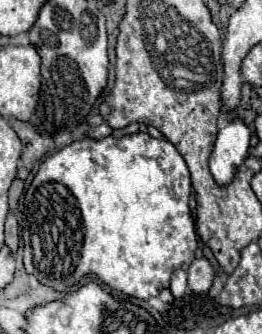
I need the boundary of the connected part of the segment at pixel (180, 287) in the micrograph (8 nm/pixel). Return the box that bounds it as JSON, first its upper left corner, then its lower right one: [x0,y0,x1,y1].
[171,269,187,297]

